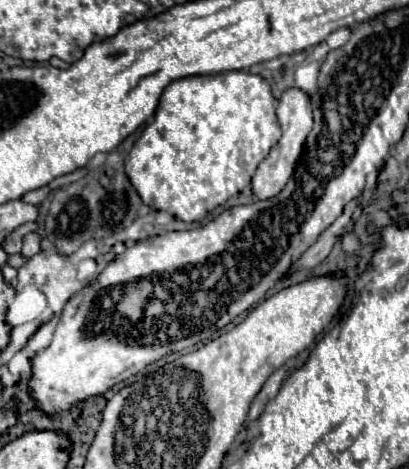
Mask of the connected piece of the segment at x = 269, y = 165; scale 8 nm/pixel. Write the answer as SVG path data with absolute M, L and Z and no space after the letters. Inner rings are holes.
M286 89L278 101L278 123L282 127L282 137L280 141L270 149L268 157L258 165L254 177L252 177L252 191L258 199L270 199L274 195L278 195L278 191L282 191L282 187L288 183L290 175L294 173L296 161L302 153L306 135L310 133L310 123L312 123L312 115L310 115L310 97L302 91L302 89Z

